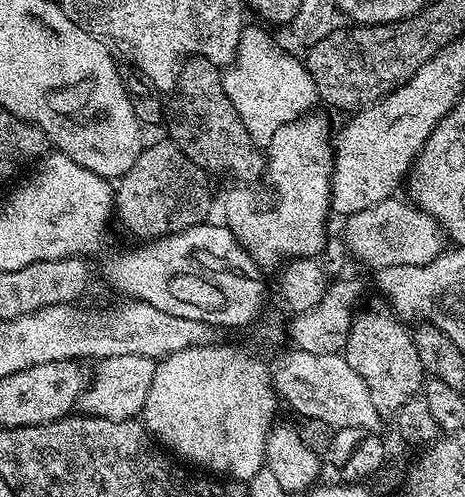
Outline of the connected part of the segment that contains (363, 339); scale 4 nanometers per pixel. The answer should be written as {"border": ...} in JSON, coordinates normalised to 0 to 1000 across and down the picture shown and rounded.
{"border":[[[817,614],[796,624],[778,622],[761,638],[751,674],[742,678],[738,714],[744,728],[781,761],[809,827],[822,843],[837,845],[854,835],[867,813],[875,813],[886,793],[908,783],[918,755],[901,724],[901,708],[892,708],[886,670],[877,662],[871,666],[873,650],[834,614]]]}

